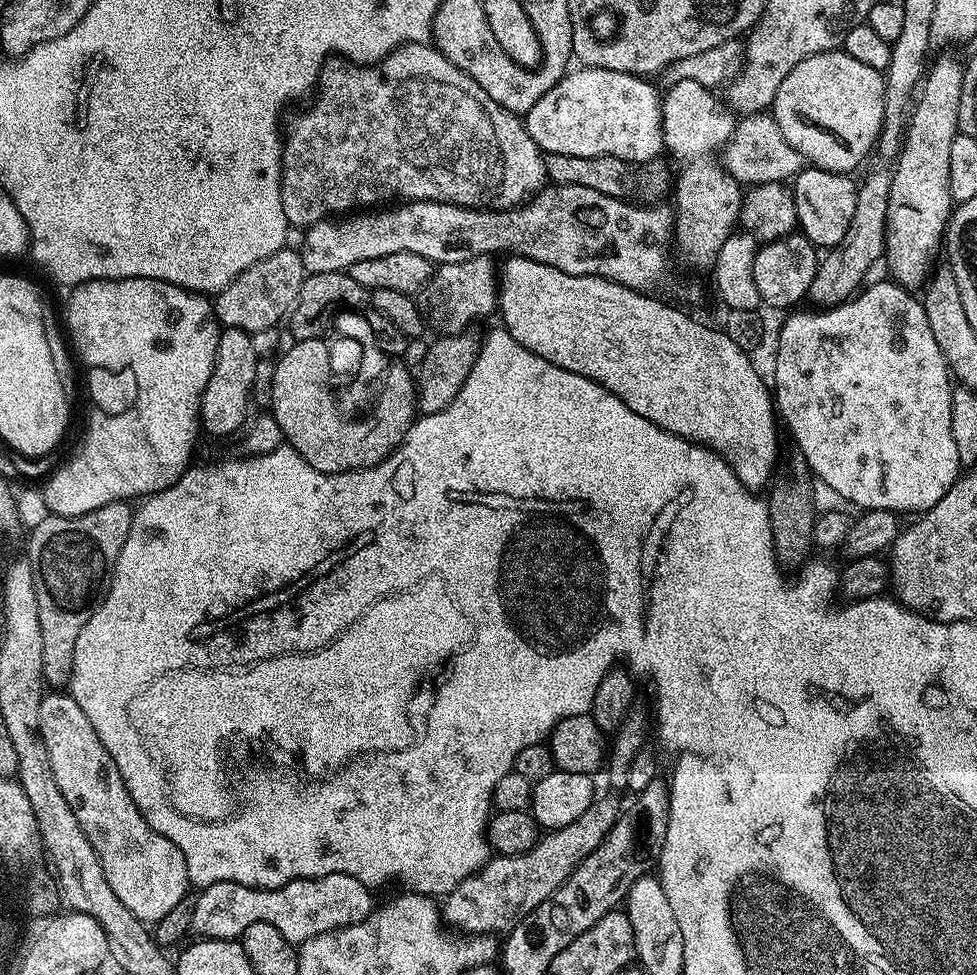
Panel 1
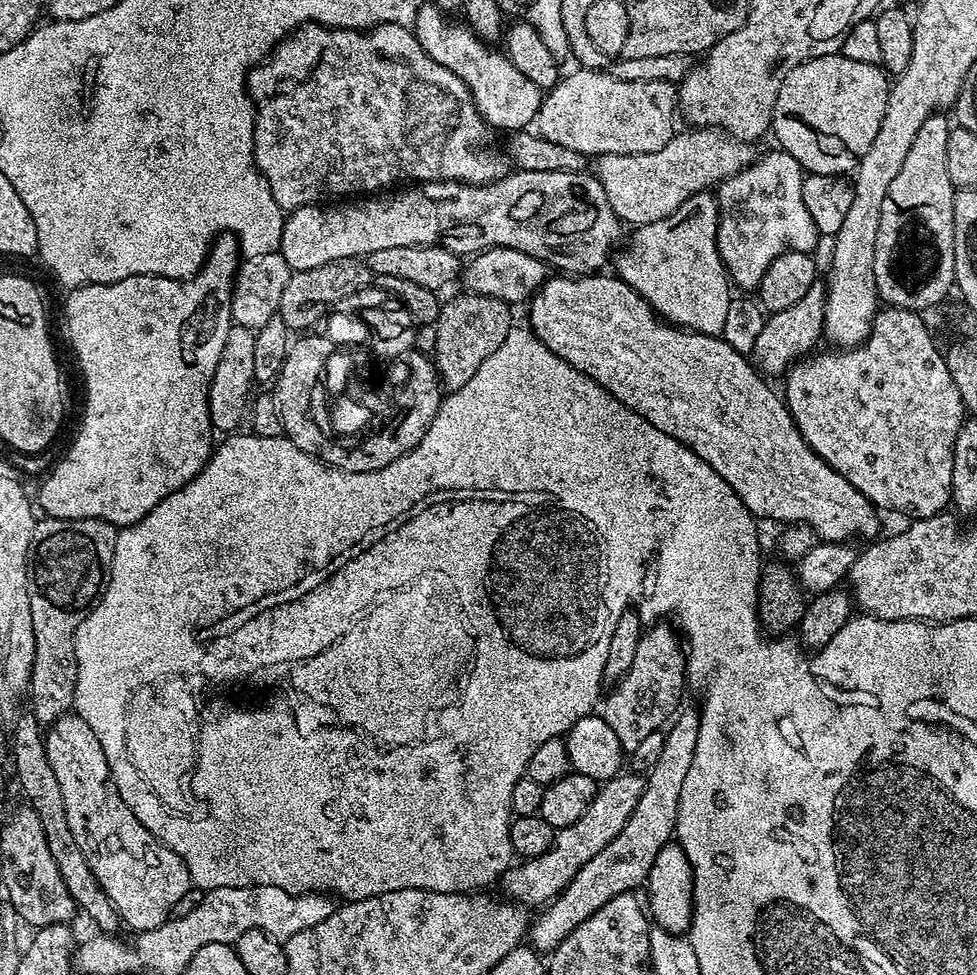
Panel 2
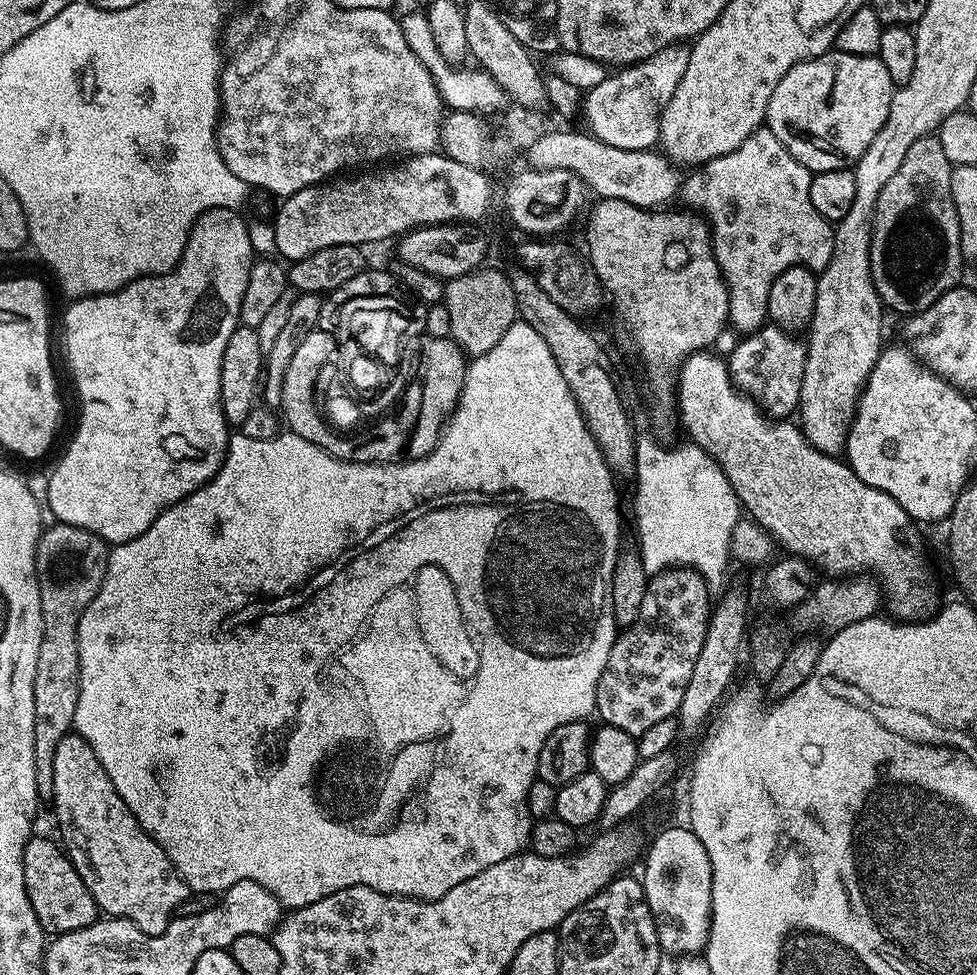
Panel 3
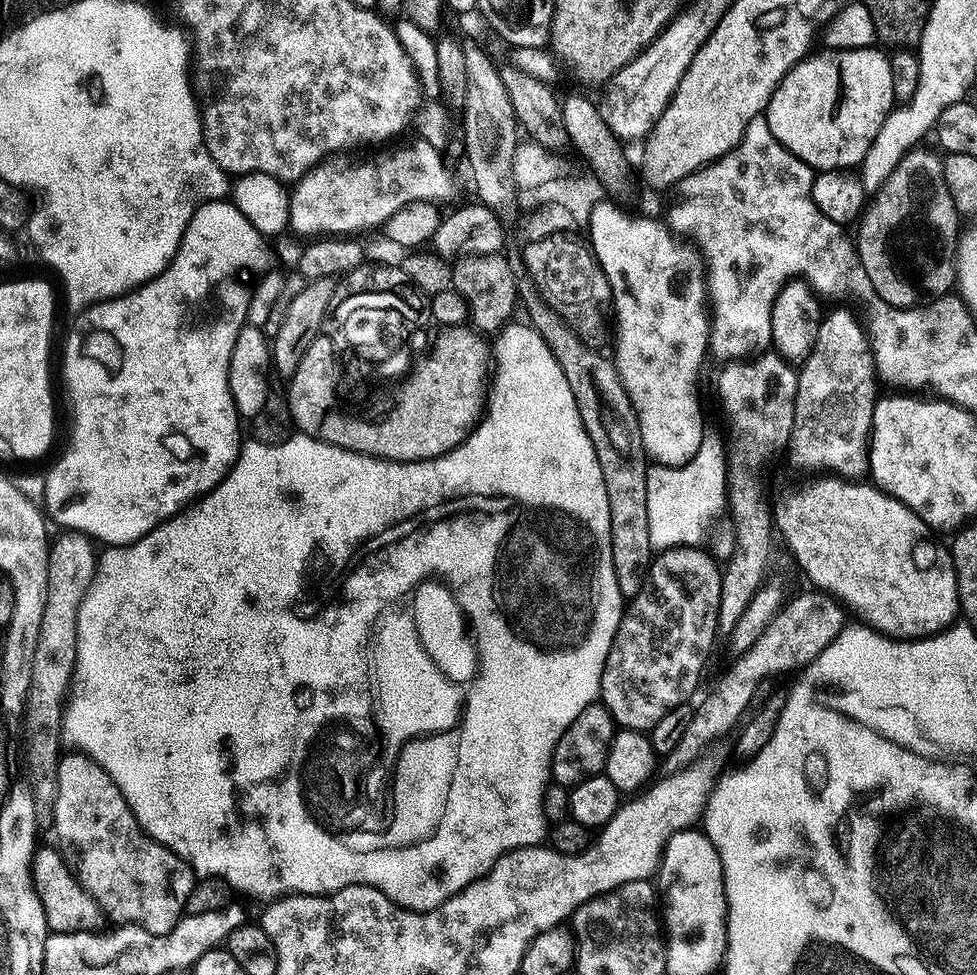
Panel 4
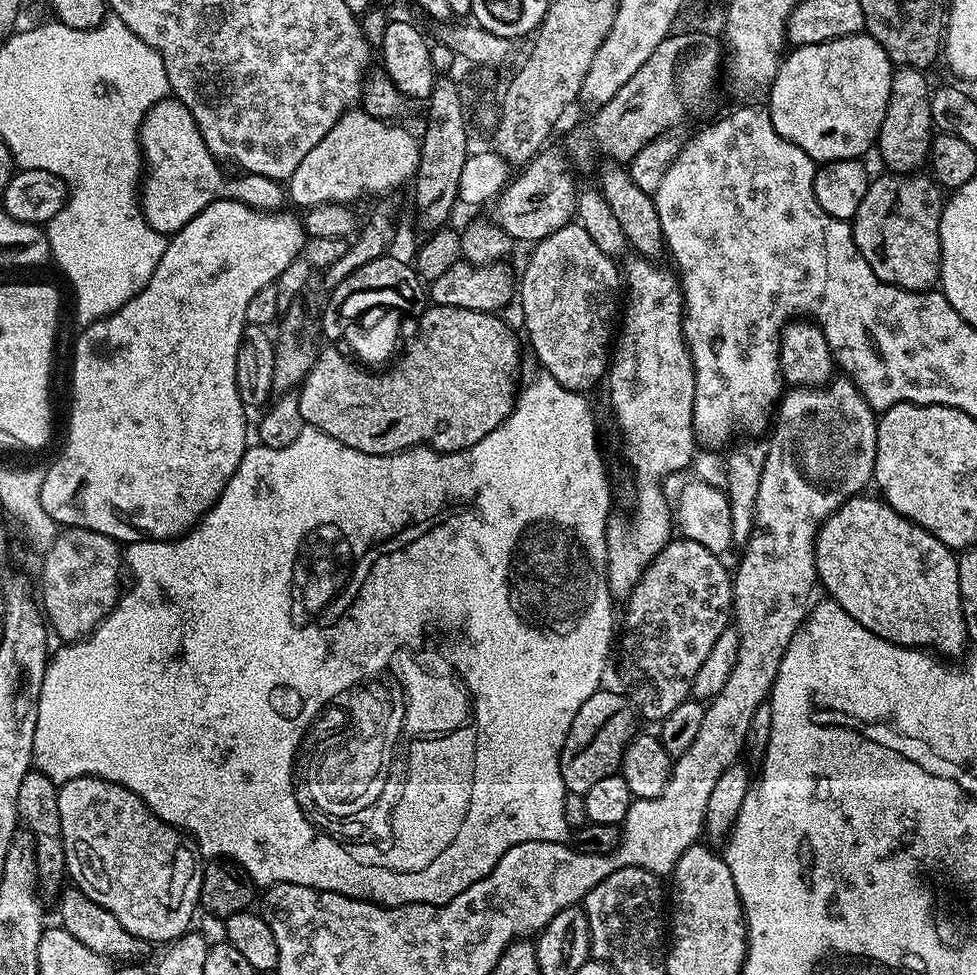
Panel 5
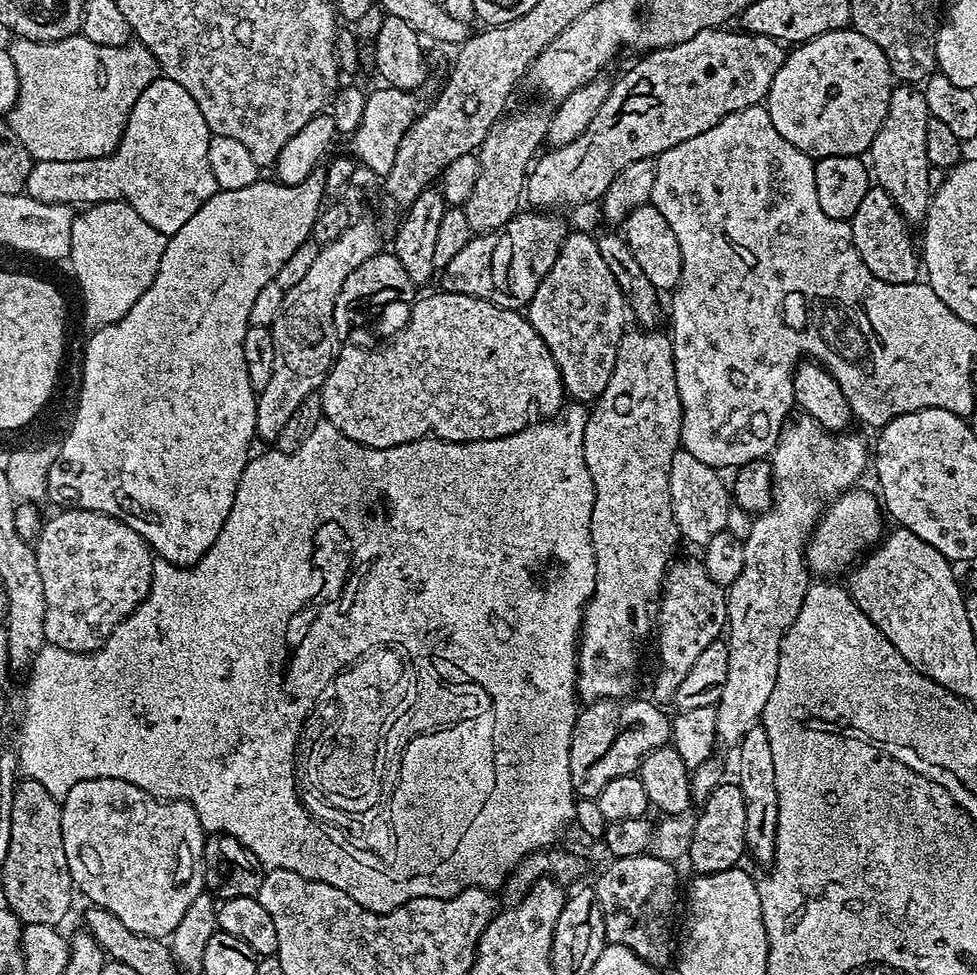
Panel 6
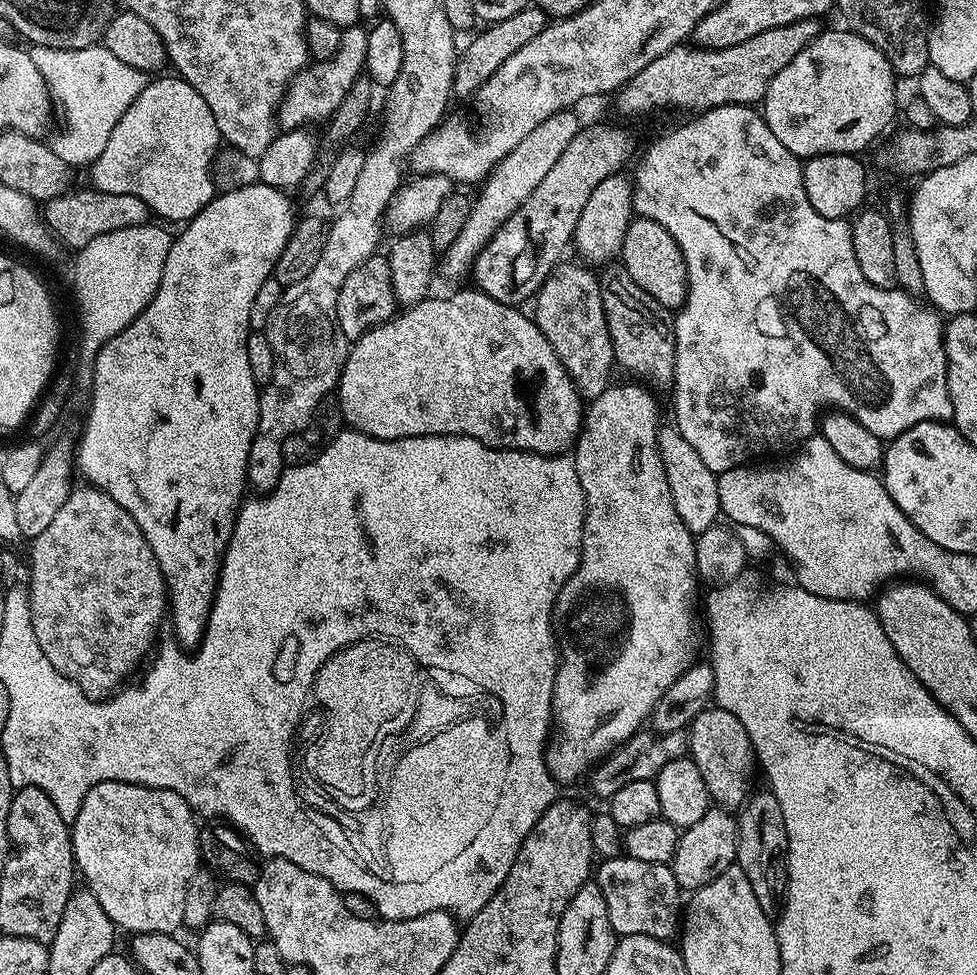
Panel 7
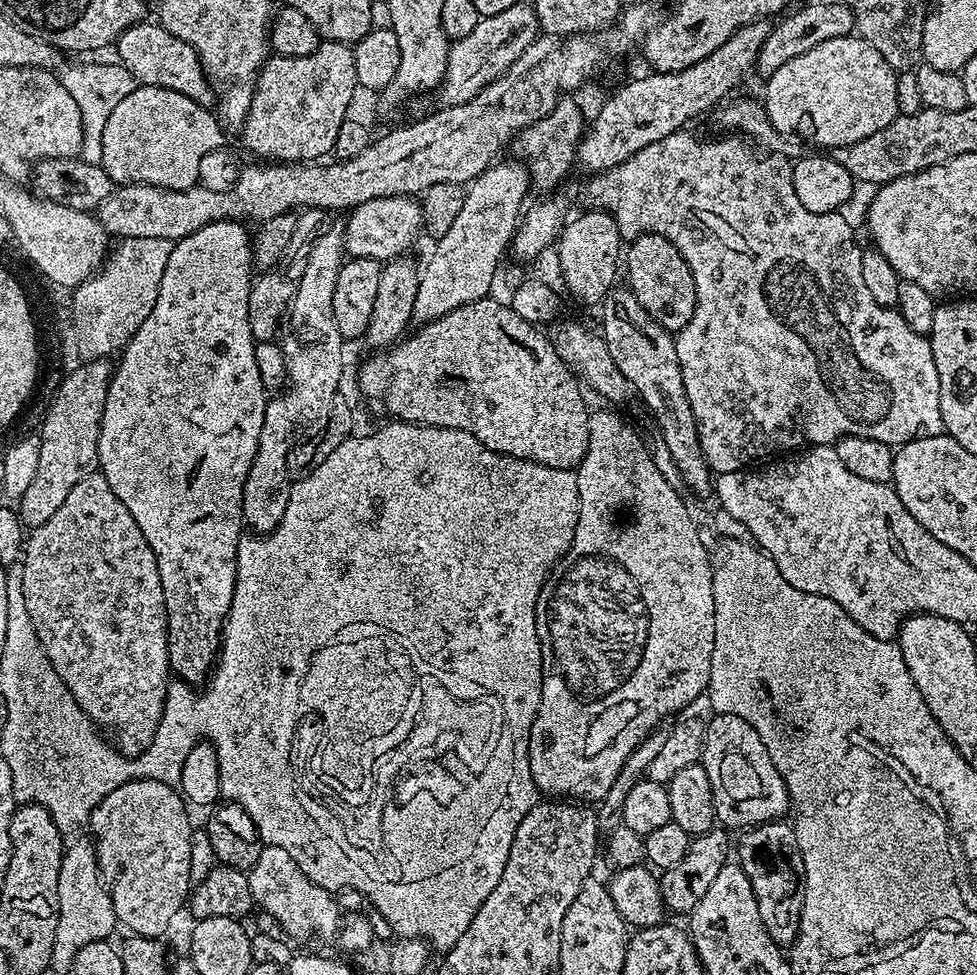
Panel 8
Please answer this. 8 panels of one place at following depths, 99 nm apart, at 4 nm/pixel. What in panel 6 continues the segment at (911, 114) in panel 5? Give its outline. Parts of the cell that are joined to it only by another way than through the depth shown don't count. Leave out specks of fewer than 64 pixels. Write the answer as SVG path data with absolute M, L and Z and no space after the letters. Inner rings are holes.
M907 82L893 87L890 106L886 106L886 118L882 118L882 126L878 126L878 134L874 134L874 142L866 153L875 187L890 194L894 206L909 226L923 225L934 191L934 180L932 184L928 177L930 165L926 158L928 117L926 98L919 87Z

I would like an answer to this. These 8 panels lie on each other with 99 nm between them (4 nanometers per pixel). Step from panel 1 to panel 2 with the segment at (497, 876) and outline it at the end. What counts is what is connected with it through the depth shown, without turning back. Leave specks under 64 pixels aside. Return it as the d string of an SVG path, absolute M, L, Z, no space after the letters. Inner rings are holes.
M631 770L621 771L619 776L603 781L596 789L594 802L590 802L590 806L586 806L582 818L578 818L578 822L572 823L571 826L559 829L555 833L551 846L546 850L546 854L533 856L520 862L520 865L517 863L515 866L509 867L502 877L505 892L503 895L521 906L529 906L528 904L544 906L555 900L560 895L560 891L572 881L574 874L578 874L578 870L582 870L582 866L586 866L586 862L590 862L590 858L595 858L601 850L606 850L606 846L610 846L610 842L614 842L614 838L618 838L622 826L626 826L626 818L630 818L630 814L634 814L634 806L638 806L638 798L642 798L644 781L643 775Z

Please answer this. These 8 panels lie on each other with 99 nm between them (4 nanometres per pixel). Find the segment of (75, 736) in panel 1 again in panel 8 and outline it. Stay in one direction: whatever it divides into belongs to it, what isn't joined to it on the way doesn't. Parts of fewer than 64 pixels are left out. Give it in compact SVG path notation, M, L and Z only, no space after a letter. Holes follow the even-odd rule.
M131 780L126 782L114 790L110 790L110 794L106 794L106 798L102 798L102 802L98 802L98 806L92 811L90 821L92 833L90 833L90 836L96 846L96 861L100 864L103 879L110 885L116 919L123 927L125 924L129 928L127 930L129 933L153 938L163 937L163 932L171 926L172 919L179 914L180 908L182 912L186 901L189 899L190 885L192 884L192 879L190 878L190 850L192 849L192 829L194 824L193 821L188 821L188 811L190 811L190 808L183 795L173 785L163 784L157 780Z

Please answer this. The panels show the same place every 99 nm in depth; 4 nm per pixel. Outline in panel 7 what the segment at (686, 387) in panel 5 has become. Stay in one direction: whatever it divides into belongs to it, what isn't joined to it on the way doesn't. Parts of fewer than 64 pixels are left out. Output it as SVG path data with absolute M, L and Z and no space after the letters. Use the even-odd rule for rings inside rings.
M632 382L636 384L616 384L613 383L602 394L598 394L598 398L594 398L587 407L584 408L584 419L580 426L580 434L576 438L574 445L574 459L576 469L578 470L578 478L582 482L582 490L584 491L584 533L582 534L582 554L580 555L580 565L574 570L574 574L562 586L562 590L556 595L556 607L552 609L552 618L554 621L554 631L556 634L556 642L560 653L560 665L556 667L556 681L554 682L554 698L552 699L552 731L548 747L544 749L544 760L548 764L548 769L553 780L557 785L572 784L579 776L587 777L590 769L599 764L609 752L613 752L619 744L625 744L631 736L635 736L641 729L643 724L640 724L651 717L654 706L658 702L658 698L662 698L662 694L666 694L666 690L670 690L670 686L678 680L680 675L694 663L696 656L696 616L692 611L696 608L696 584L698 585L698 577L695 566L695 539L694 533L690 531L682 522L682 518L678 516L677 510L674 508L674 501L670 494L670 487L667 485L666 473L663 470L662 460L659 458L659 450L656 448L657 432L662 427L660 421L660 408L656 405L656 400L647 392L645 385L640 382Z

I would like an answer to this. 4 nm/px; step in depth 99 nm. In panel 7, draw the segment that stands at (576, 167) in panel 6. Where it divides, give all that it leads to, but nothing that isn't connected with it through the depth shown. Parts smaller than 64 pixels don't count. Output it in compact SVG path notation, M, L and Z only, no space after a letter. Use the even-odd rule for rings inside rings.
M819 19L799 20L790 22L790 26L774 26L774 30L766 30L762 34L754 34L746 42L729 48L701 48L699 46L681 46L672 48L662 58L654 58L650 66L646 66L634 78L629 80L623 88L615 93L616 108L624 116L644 116L651 108L677 108L687 114L699 114L709 112L711 108L717 108L723 104L746 104L756 106L763 101L770 82L806 46L811 40L815 40L822 31Z

